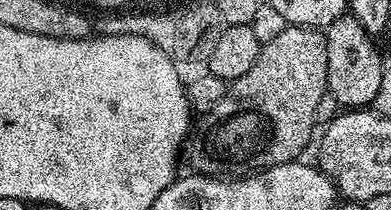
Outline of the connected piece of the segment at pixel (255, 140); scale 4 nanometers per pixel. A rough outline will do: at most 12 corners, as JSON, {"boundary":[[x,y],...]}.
{"boundary":[[288,26],[197,121],[195,173],[299,159],[328,96],[325,31]]}

